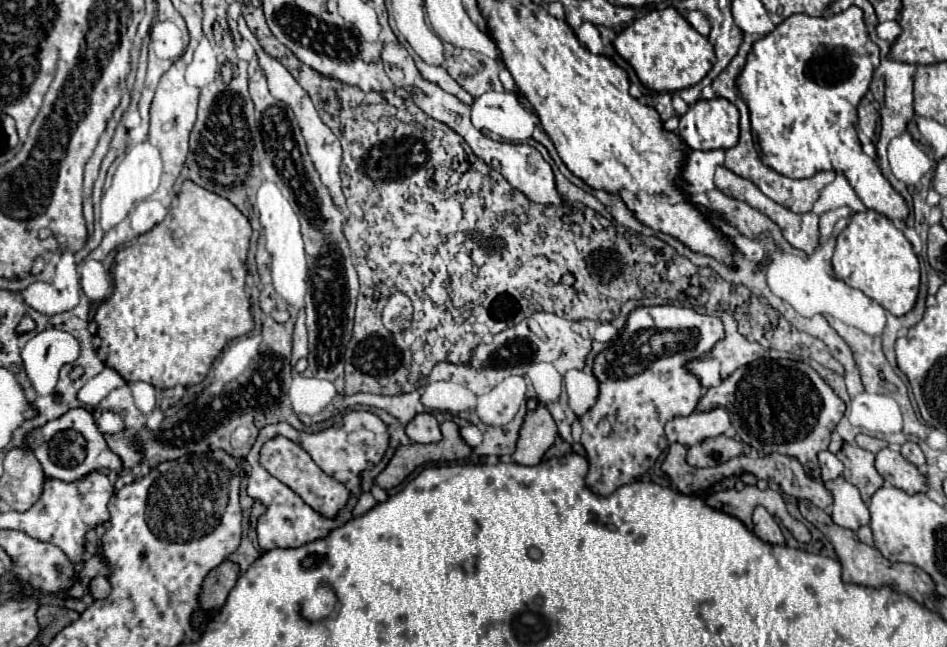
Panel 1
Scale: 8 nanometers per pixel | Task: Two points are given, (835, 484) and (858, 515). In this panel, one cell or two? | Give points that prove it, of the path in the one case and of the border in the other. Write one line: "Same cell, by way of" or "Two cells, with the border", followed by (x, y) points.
Same cell, by way of (847, 499)

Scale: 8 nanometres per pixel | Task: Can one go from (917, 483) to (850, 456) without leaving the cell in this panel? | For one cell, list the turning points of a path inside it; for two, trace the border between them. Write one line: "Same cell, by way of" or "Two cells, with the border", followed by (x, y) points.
Two cells, with the border (875, 454), (874, 465), (876, 471), (878, 471), (878, 473), (884, 478), (884, 481), (886, 483)

